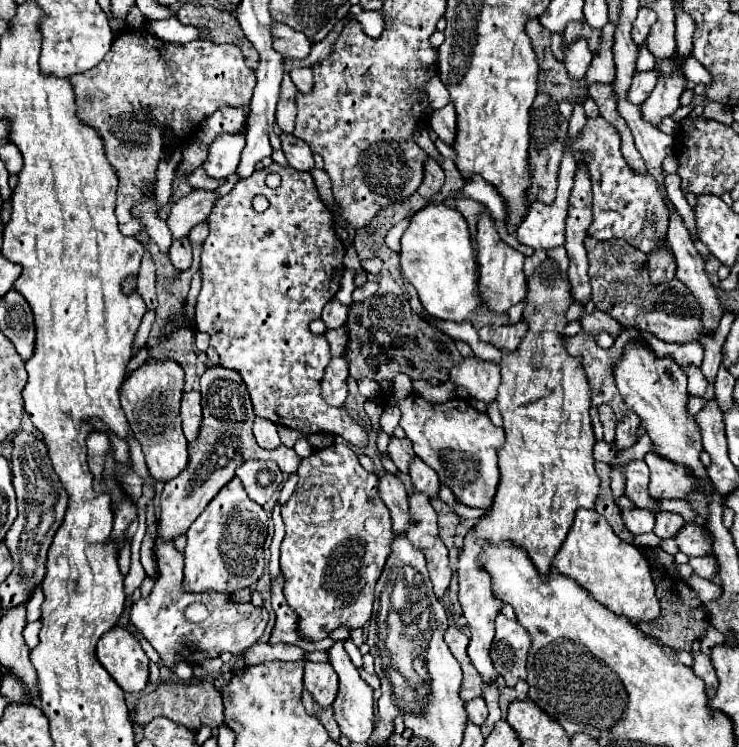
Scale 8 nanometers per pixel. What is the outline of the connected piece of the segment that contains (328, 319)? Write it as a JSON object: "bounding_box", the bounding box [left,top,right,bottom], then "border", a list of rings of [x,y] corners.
{"bounding_box":[321,298,349,330],"border":[[[333,298],[333,300],[329,300],[329,302],[325,304],[321,320],[325,322],[325,326],[327,326],[329,330],[331,330],[331,328],[341,328],[341,326],[345,326],[345,322],[347,322],[347,312],[349,312],[349,306],[345,306],[345,304],[341,304],[337,298]]]}

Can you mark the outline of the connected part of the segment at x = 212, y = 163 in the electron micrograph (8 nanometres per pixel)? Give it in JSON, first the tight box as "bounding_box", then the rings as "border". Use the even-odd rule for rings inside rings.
{"bounding_box":[203,128,247,178],"border":[[[247,128],[235,134],[221,134],[213,140],[213,144],[209,146],[209,156],[203,164],[205,172],[211,178],[227,178],[235,172],[245,148],[245,132]]]}

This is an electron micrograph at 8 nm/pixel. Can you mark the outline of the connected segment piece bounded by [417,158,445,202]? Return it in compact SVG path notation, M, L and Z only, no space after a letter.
M427 158L423 166L425 166L425 174L417 192L429 202L441 190L441 184L445 182L445 174L441 172L441 166L433 158Z

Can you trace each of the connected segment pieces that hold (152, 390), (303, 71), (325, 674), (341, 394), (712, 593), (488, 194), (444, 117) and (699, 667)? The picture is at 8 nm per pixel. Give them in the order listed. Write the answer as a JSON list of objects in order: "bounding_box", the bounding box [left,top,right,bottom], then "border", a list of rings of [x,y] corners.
[{"bounding_box":[121,360,187,482],"border":[[[149,360],[129,376],[121,390],[121,408],[127,416],[133,436],[143,448],[149,474],[159,482],[173,480],[187,464],[187,440],[183,436],[179,418],[183,384],[185,374],[177,362]]]},{"bounding_box":[291,68,313,94],"border":[[[295,68],[291,72],[291,80],[293,80],[295,88],[301,94],[307,94],[313,88],[313,72],[311,72],[311,68]]]},{"bounding_box":[303,662,337,706],"border":[[[305,662],[305,678],[303,686],[313,694],[313,700],[319,706],[331,706],[337,696],[337,674],[331,664],[315,664]]]},{"bounding_box":[321,356,349,406],"border":[[[345,356],[331,358],[329,366],[325,368],[325,376],[321,382],[323,398],[329,406],[343,406],[347,398],[347,376],[349,376],[349,362]]]},{"bounding_box":[687,576,721,604],"border":[[[693,576],[691,580],[687,580],[687,584],[699,594],[699,598],[701,598],[703,604],[713,602],[713,600],[717,600],[717,598],[721,596],[721,586],[715,584],[715,582],[709,582],[709,580],[705,580],[705,578]]]},{"bounding_box":[465,176,505,222],"border":[[[473,176],[473,180],[465,182],[465,196],[485,204],[495,220],[505,222],[505,204],[499,198],[499,192],[489,182],[481,180],[481,176]]]},{"bounding_box":[431,102,457,144],"border":[[[451,102],[439,110],[433,110],[433,114],[431,114],[431,128],[445,144],[453,144],[453,136],[455,136],[455,128],[457,128],[455,120],[457,120],[455,108]]]},{"bounding_box":[693,654,717,700],"border":[[[695,654],[693,656],[693,672],[705,682],[705,690],[707,690],[707,698],[711,700],[715,696],[715,690],[717,690],[717,676],[715,676],[715,670],[713,670],[713,664],[709,660],[709,656],[705,654]]]}]

